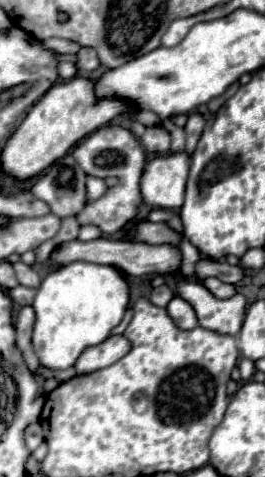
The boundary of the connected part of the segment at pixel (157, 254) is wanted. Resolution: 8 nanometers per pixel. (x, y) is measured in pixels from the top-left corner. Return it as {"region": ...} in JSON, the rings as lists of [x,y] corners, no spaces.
{"region":[[[93,239],[93,241],[67,241],[61,243],[59,247],[55,247],[51,251],[49,257],[51,265],[69,265],[73,261],[91,261],[91,263],[103,263],[103,265],[113,265],[121,271],[125,271],[127,275],[133,277],[141,277],[141,275],[149,275],[149,273],[159,273],[159,275],[171,275],[177,273],[181,269],[183,257],[181,251],[171,245],[171,243],[163,243],[163,245],[149,245],[149,243],[135,243],[135,241],[111,241],[111,239]]]}

